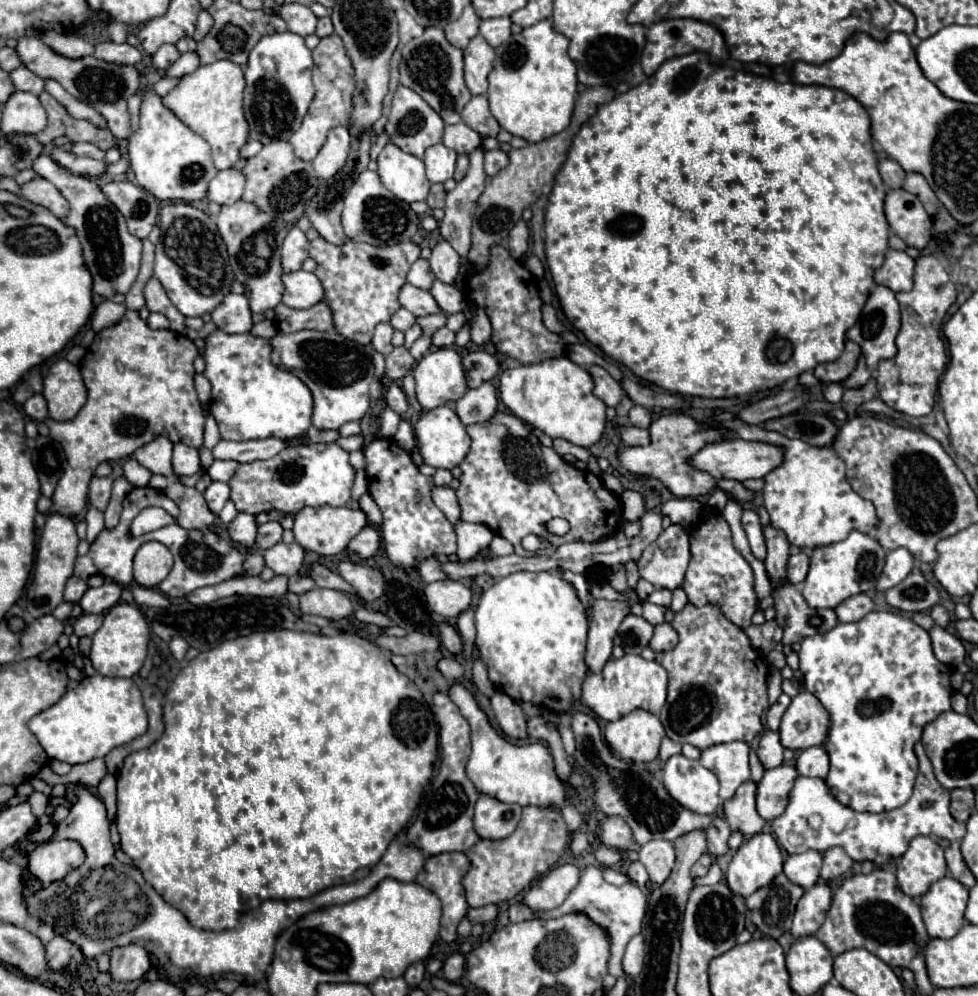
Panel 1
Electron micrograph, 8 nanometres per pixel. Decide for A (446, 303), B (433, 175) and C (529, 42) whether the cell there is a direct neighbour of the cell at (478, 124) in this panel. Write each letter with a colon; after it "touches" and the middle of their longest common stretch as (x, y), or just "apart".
A: apart
B: apart
C: touches (491, 112)

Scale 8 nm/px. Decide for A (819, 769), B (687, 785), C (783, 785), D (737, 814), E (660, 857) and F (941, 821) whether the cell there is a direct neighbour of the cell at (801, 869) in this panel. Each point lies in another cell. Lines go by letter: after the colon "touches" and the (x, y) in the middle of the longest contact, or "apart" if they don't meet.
A: apart
B: apart
C: apart
D: apart
E: apart
F: touches (798, 853)

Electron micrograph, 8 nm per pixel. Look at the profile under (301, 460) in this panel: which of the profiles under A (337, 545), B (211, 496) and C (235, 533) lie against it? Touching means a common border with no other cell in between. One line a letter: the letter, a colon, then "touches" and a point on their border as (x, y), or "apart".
A: touches (319, 505)
B: touches (230, 490)
C: touches (247, 512)

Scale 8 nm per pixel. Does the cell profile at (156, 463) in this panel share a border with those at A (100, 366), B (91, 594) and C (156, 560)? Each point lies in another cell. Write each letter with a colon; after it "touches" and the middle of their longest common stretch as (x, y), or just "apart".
A: touches (151, 441)
B: apart
C: apart

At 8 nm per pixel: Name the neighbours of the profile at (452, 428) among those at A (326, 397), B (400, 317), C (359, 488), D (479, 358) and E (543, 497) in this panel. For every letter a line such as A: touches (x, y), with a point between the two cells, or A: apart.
A: apart
B: apart
C: apart
D: apart
E: touches (469, 446)

